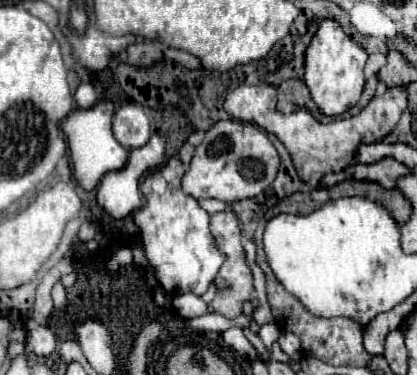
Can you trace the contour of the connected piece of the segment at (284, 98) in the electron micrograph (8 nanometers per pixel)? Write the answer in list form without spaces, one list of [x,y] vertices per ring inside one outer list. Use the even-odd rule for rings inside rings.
[[[287,79],[283,81],[279,87],[277,87],[277,93],[279,93],[279,103],[277,103],[277,109],[283,111],[283,113],[289,113],[297,107],[307,107],[311,109],[311,114],[315,119],[321,119],[321,122],[327,122],[330,117],[323,115],[317,105],[313,103],[311,95],[309,95],[309,89],[305,85],[303,79]]]

